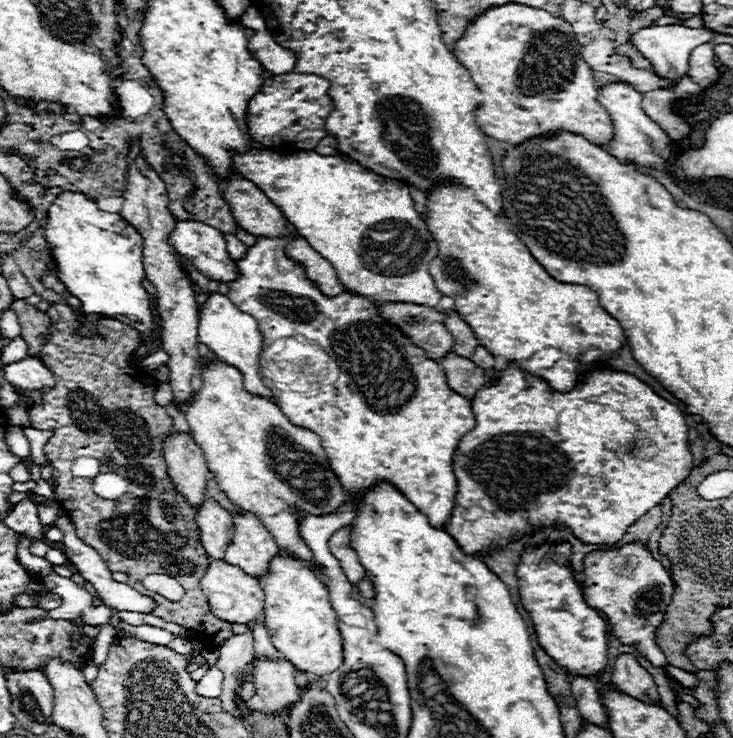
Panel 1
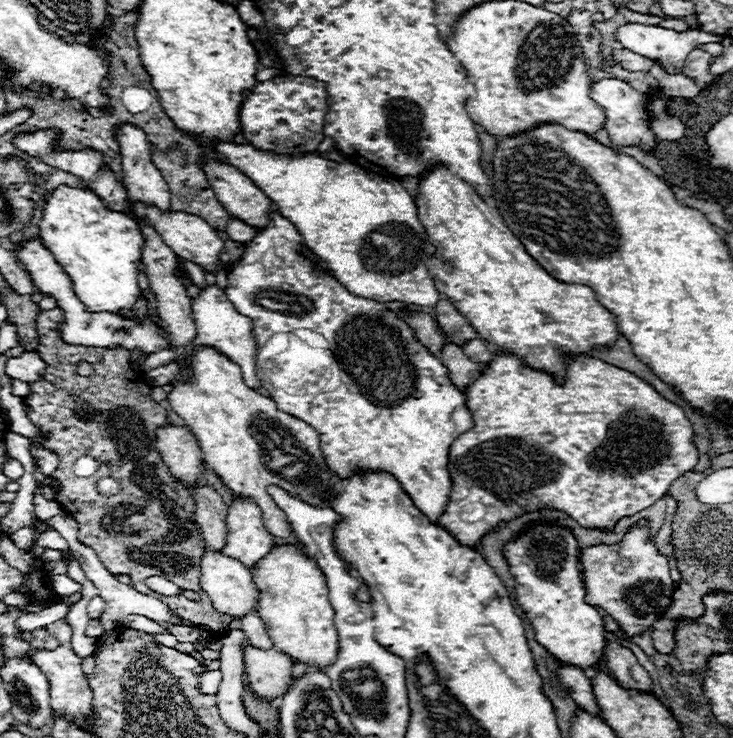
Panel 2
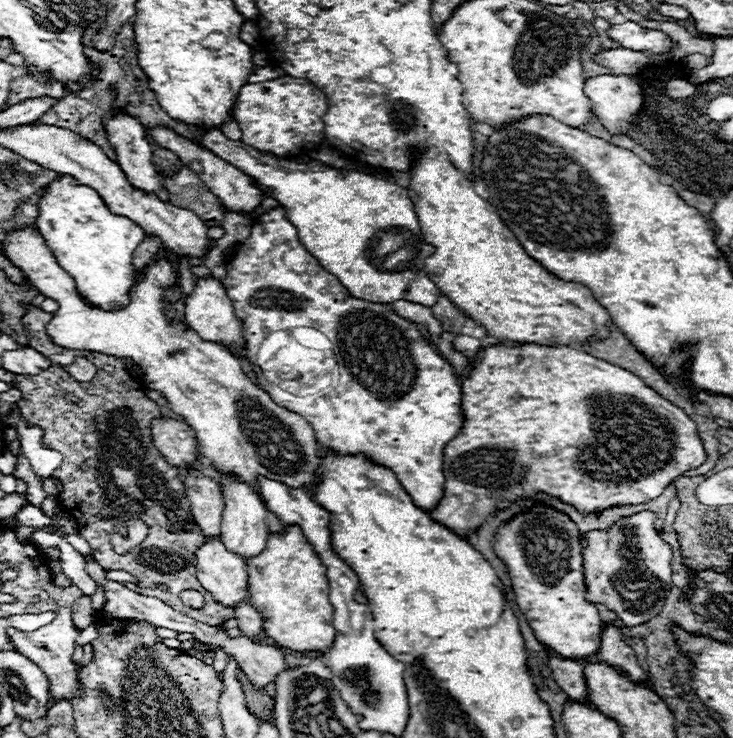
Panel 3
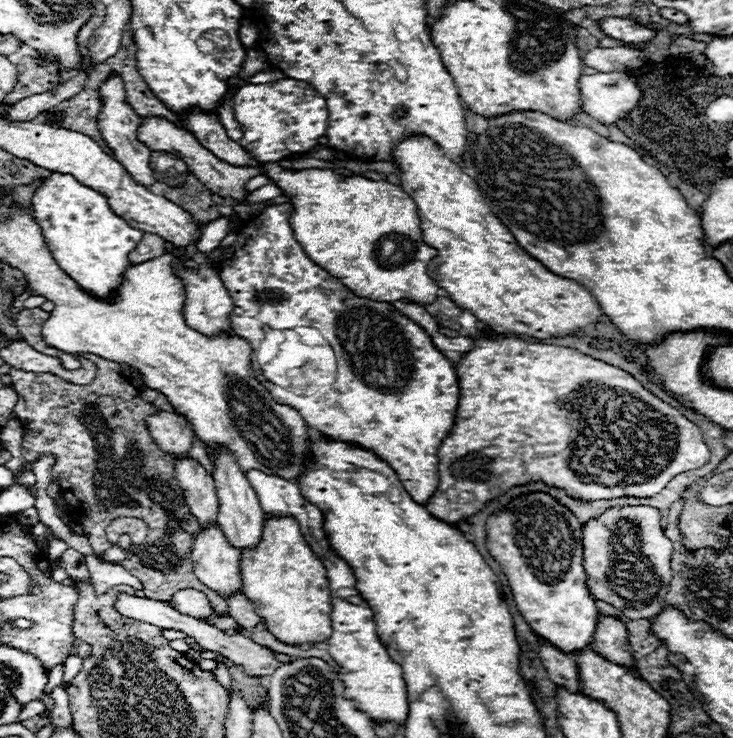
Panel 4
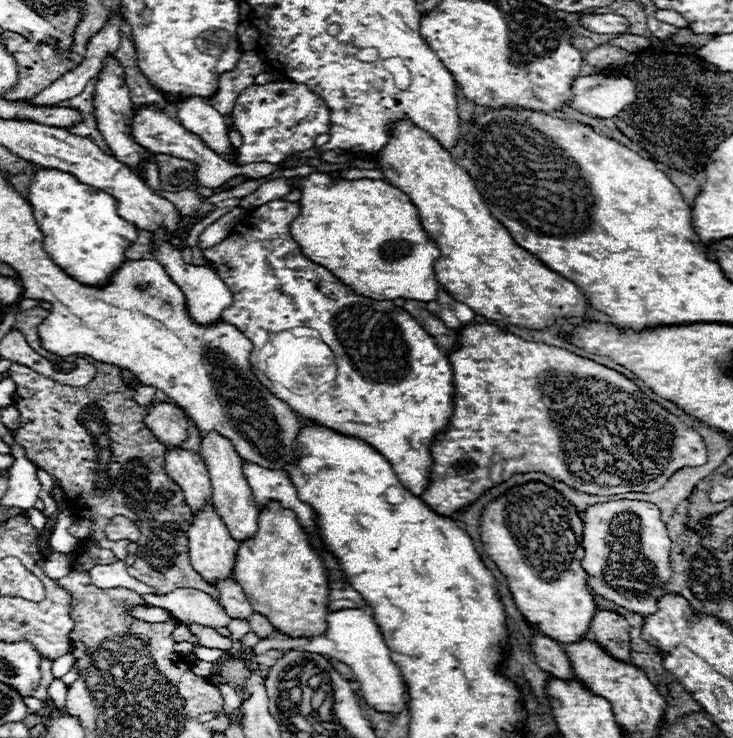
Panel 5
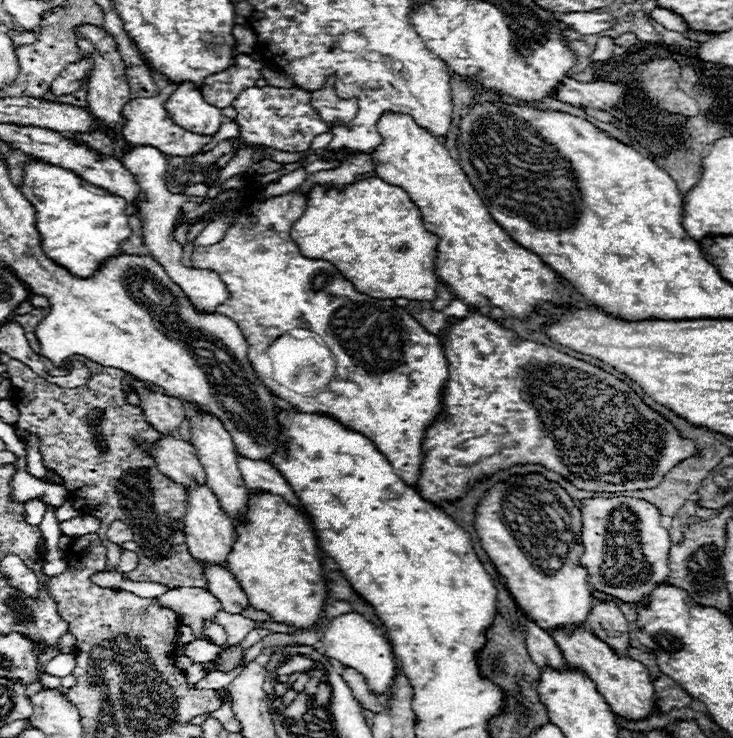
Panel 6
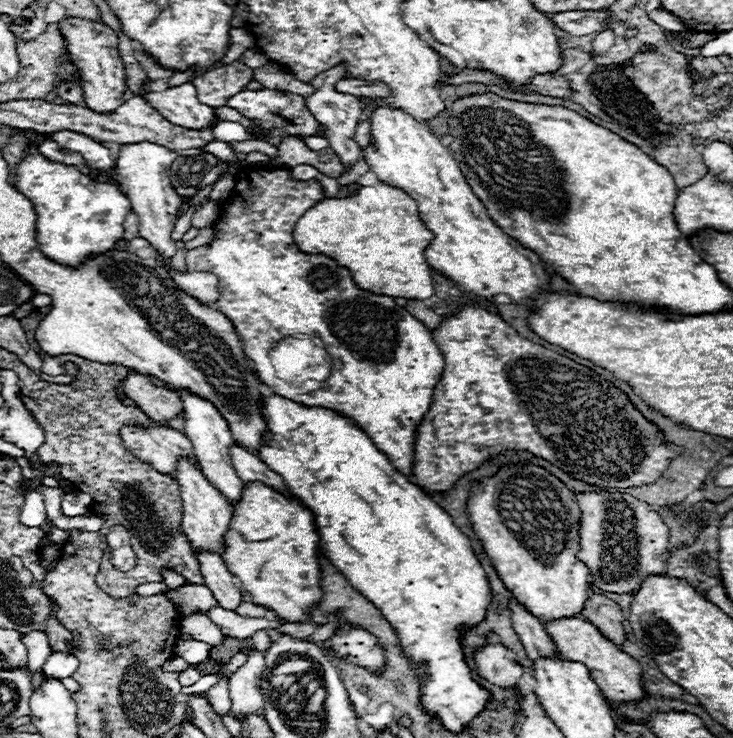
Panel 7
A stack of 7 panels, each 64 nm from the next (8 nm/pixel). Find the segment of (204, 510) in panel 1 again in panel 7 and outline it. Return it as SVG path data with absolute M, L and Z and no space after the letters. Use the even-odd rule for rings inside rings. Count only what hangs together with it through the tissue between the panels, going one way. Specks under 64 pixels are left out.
M152 422L148 430L136 426L122 428L120 436L130 452L134 452L140 460L152 464L152 468L156 468L158 472L174 474L180 458L188 458L190 464L198 464L190 440L168 426Z

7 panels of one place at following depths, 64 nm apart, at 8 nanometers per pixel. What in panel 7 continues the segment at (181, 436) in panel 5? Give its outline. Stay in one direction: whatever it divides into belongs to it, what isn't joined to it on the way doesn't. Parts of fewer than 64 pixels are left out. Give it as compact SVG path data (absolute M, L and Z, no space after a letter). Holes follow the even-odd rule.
M128 372L124 380L124 394L132 398L152 422L168 424L168 420L182 414L180 396L164 386L154 386L148 376Z

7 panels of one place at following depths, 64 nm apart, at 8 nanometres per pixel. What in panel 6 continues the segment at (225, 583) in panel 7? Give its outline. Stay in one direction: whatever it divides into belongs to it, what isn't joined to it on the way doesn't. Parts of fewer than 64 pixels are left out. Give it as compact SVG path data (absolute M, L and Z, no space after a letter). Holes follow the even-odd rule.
M208 568L204 572L210 592L220 600L222 610L228 614L242 614L242 608L250 606L246 592L226 568Z

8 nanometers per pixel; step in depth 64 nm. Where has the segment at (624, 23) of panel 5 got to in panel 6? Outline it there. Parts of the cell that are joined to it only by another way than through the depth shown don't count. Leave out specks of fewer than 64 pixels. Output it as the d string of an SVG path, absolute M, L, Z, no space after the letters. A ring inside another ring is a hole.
M570 12L564 14L562 22L580 34L600 34L614 26L614 16L606 12Z

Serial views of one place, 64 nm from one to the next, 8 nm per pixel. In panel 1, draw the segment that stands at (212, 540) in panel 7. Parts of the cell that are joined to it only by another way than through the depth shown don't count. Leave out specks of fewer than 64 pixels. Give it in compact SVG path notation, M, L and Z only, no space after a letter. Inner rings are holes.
M210 562L206 576L200 580L202 592L208 598L210 610L214 616L220 616L220 620L226 620L230 624L248 624L250 620L260 620L264 614L264 590L260 588L258 580L244 574L238 566L232 566L228 562Z

